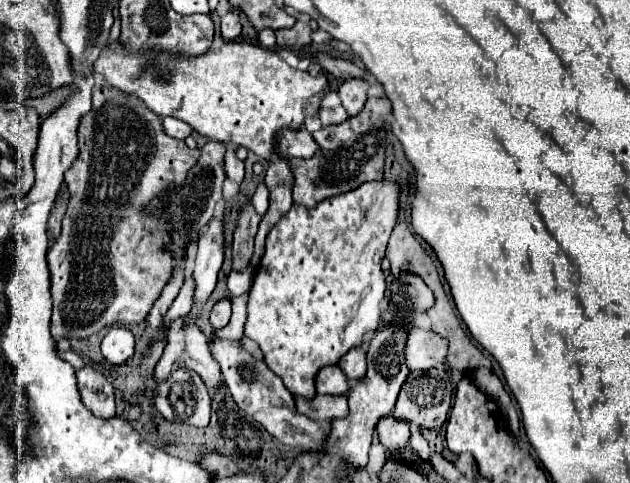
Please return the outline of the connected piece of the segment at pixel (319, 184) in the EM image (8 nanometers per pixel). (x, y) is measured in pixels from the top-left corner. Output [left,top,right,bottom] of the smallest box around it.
[290,97,392,209]

